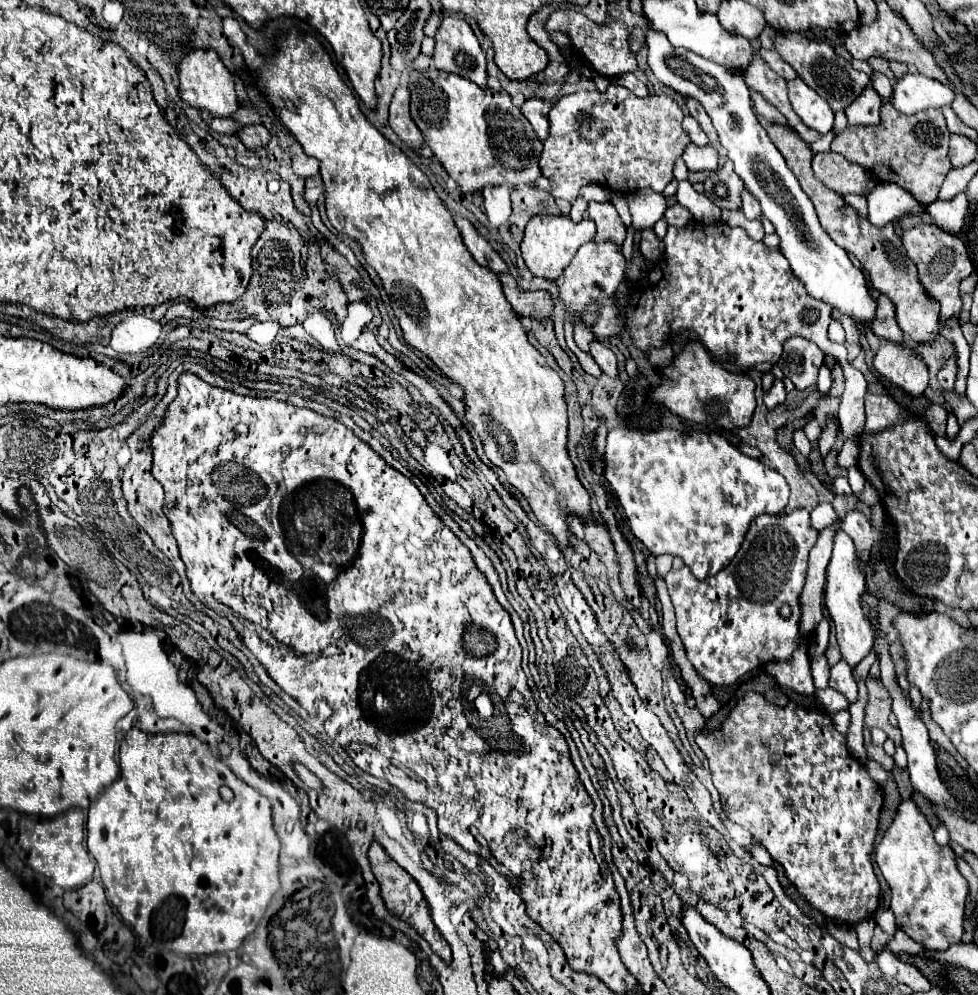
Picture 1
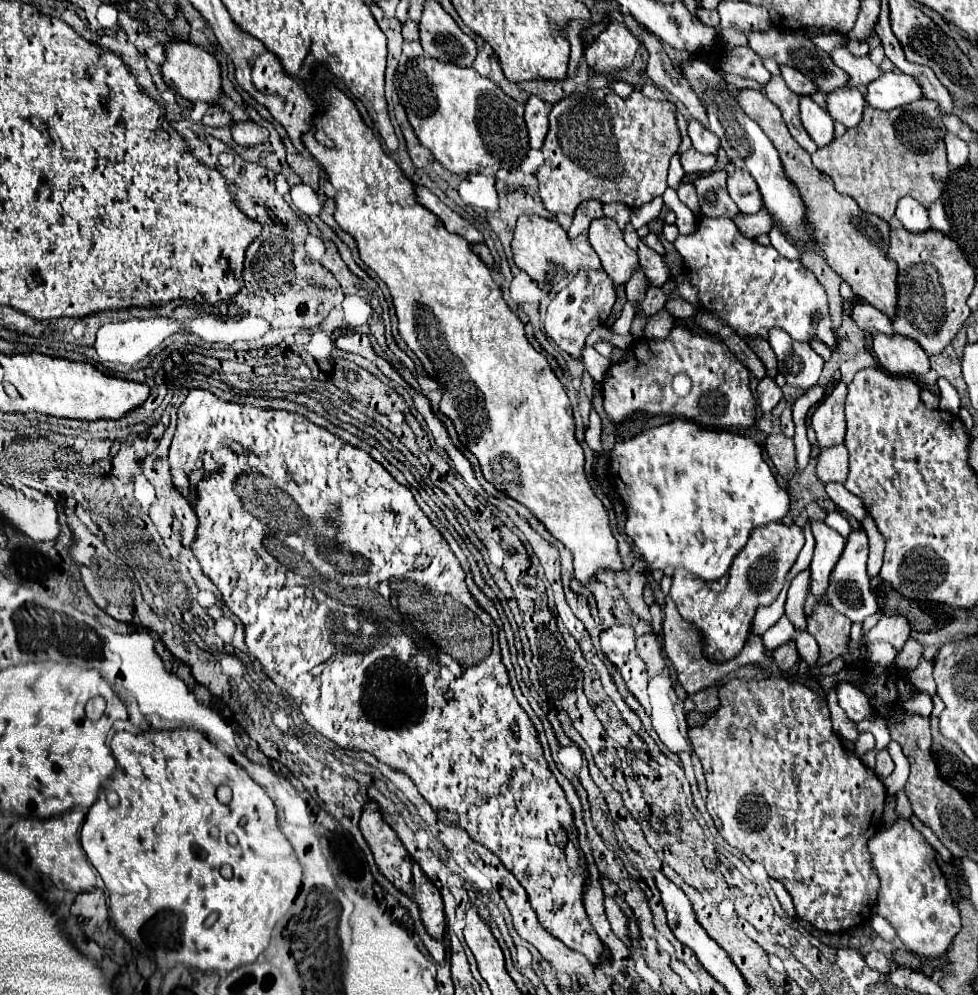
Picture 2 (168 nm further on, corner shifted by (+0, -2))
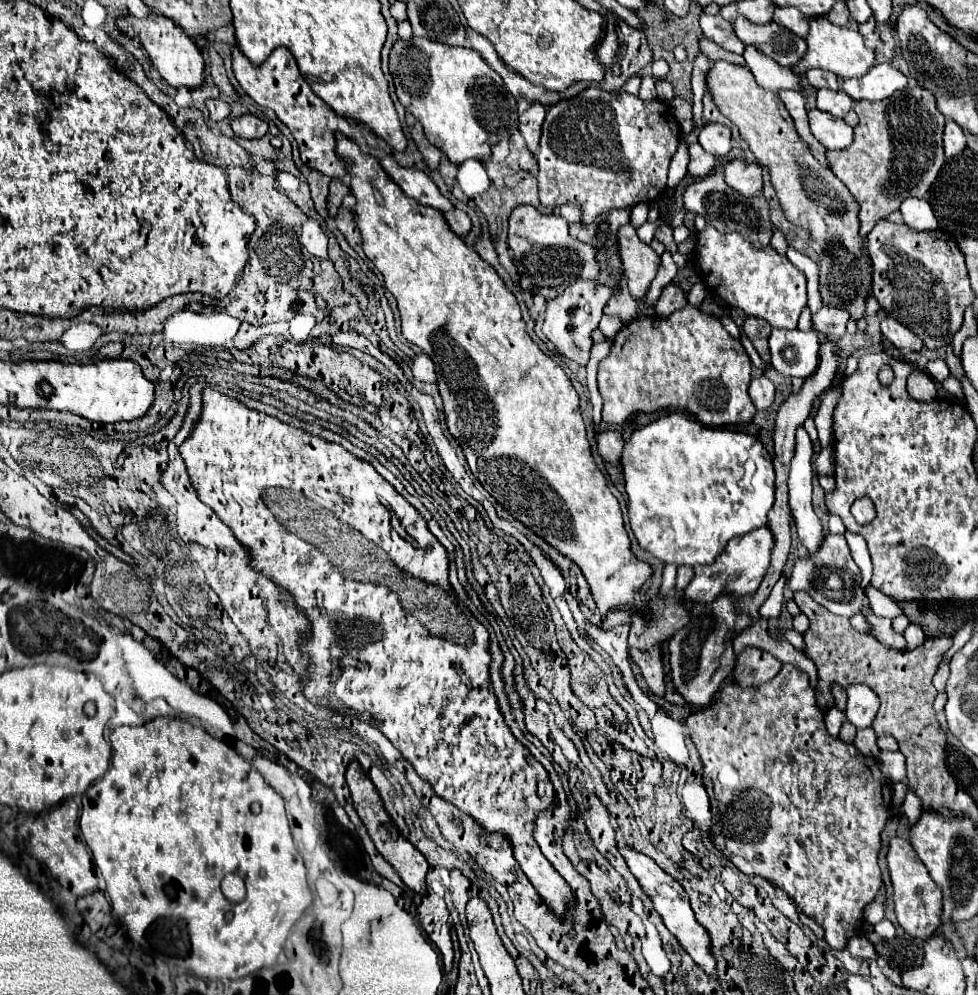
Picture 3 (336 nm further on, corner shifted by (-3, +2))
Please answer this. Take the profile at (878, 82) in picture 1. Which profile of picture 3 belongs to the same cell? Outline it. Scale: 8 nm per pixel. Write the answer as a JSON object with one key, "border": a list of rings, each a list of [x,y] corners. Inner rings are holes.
{"border":[[[825,16],[809,18],[809,34],[807,34],[807,54],[803,60],[793,66],[793,72],[803,72],[807,68],[825,68],[835,72],[839,78],[853,78],[863,76],[873,66],[873,50],[869,50],[859,34],[857,28],[839,28],[833,26]]]}

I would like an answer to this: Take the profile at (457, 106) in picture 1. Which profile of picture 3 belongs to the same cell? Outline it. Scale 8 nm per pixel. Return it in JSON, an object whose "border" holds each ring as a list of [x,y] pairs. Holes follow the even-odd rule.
{"border":[[[411,36],[409,40],[397,40],[389,56],[389,72],[395,82],[399,102],[421,122],[427,140],[449,156],[453,164],[463,164],[467,158],[483,160],[491,156],[491,144],[509,140],[517,132],[517,102],[503,90],[501,76],[479,56],[477,50],[465,46],[447,46],[443,42],[431,42],[429,38]]]}

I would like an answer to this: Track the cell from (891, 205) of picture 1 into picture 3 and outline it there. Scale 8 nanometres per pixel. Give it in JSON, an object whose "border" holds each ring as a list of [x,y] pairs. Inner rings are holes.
{"border":[[[923,198],[903,200],[901,212],[903,212],[905,224],[909,224],[913,230],[933,230],[939,226],[929,202]]]}

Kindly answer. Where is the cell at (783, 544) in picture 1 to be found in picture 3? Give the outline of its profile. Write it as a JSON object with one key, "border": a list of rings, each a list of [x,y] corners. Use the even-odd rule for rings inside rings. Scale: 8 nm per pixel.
{"border":[[[759,528],[759,530],[751,530],[739,538],[731,538],[731,542],[727,542],[723,554],[719,554],[719,558],[711,564],[711,566],[695,566],[695,576],[691,580],[691,584],[685,588],[685,596],[697,602],[711,602],[715,600],[721,592],[729,592],[733,596],[745,596],[745,594],[755,594],[755,590],[759,588],[767,566],[769,566],[769,554],[773,548],[773,538],[769,528]]]}

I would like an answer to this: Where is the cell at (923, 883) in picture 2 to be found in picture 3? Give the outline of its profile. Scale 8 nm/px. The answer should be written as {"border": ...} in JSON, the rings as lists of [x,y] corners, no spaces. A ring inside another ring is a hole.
{"border":[[[891,838],[887,850],[887,866],[893,884],[893,902],[899,926],[913,938],[929,940],[941,924],[941,890],[929,876],[929,870],[923,866],[913,846],[903,838]]]}

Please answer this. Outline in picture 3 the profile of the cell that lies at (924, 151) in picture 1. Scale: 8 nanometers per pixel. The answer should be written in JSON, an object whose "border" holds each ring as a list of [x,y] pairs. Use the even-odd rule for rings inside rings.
{"border":[[[913,86],[901,92],[895,92],[891,98],[869,102],[859,100],[855,102],[855,112],[859,116],[859,124],[855,126],[855,140],[845,150],[831,150],[827,152],[827,160],[831,164],[831,170],[835,176],[849,188],[855,202],[859,204],[859,234],[867,236],[869,230],[883,218],[887,218],[891,212],[899,208],[903,198],[915,196],[923,198],[925,192],[935,182],[945,154],[943,154],[943,124],[945,118],[935,108],[935,98],[923,90],[921,86]]]}

